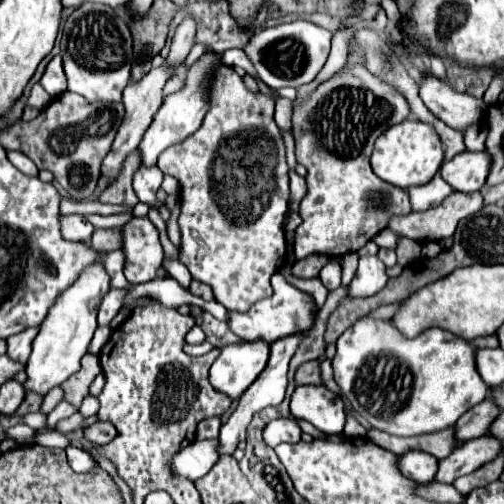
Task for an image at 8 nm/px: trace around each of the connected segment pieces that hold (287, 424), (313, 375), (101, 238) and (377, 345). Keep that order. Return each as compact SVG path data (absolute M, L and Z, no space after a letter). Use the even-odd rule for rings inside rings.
M277 418L265 426L263 438L271 448L275 448L277 444L283 444L283 442L299 442L301 428L295 418Z
M313 360L313 362L305 362L297 374L295 374L295 382L297 384L323 384L321 380L321 366L319 366L319 360Z
M109 228L109 230L95 230L93 232L93 238L91 238L91 246L99 252L105 250L117 250L123 246L123 228Z
M371 316L359 318L337 340L337 352L331 360L333 378L341 392L351 402L353 410L363 416L373 428L395 436L419 436L439 432L455 422L481 398L487 396L489 386L481 380L475 366L475 346L447 330L431 328L417 338L405 338L393 326L393 320L375 320Z

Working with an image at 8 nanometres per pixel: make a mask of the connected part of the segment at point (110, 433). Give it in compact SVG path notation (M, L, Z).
M93 422L91 426L85 428L85 438L97 444L109 444L117 436L117 430L111 422Z

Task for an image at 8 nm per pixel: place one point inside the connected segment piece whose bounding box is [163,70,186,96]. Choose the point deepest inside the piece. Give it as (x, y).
(175, 83)

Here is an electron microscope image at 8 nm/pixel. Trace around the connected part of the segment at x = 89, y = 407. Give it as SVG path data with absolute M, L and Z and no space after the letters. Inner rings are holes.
M87 396L87 398L83 400L81 408L79 408L79 414L85 416L85 418L89 418L89 416L97 414L97 410L99 410L99 402L97 402L97 398L95 398L95 396Z

